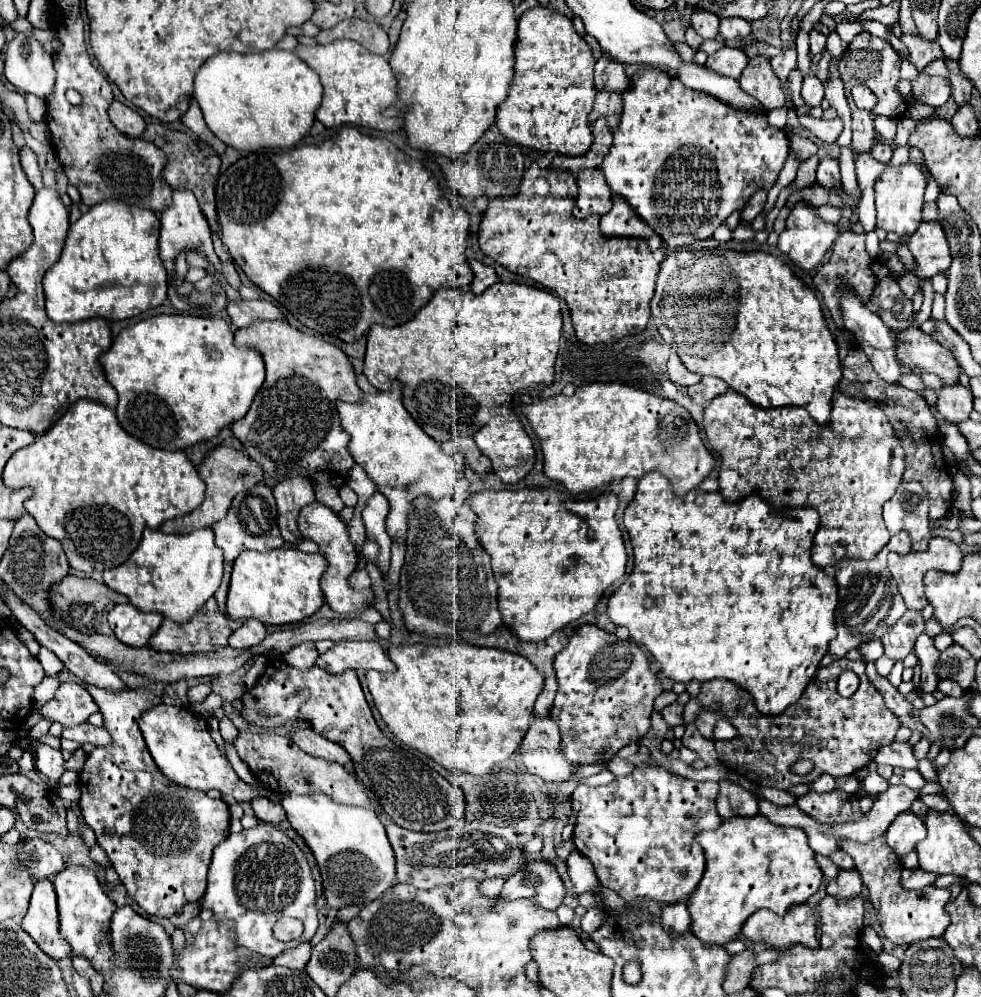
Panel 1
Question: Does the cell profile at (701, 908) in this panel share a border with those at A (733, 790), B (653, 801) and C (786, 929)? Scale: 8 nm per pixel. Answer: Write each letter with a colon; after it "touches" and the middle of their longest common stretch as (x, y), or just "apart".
A: touches (740, 816)
B: touches (704, 856)
C: touches (769, 910)

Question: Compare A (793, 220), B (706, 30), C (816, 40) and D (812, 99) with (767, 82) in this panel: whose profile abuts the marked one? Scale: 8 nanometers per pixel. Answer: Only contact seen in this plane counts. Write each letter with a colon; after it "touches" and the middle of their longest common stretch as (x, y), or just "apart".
A: apart
B: apart
C: apart
D: apart

